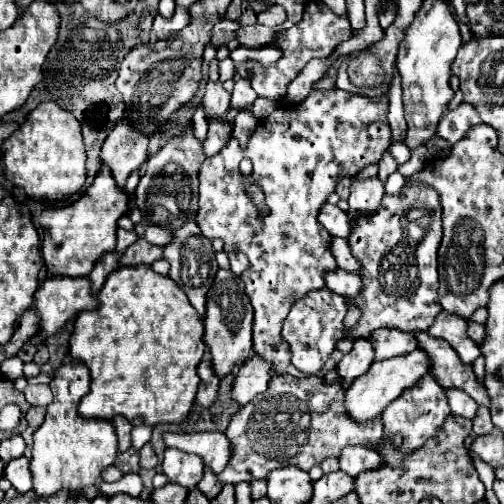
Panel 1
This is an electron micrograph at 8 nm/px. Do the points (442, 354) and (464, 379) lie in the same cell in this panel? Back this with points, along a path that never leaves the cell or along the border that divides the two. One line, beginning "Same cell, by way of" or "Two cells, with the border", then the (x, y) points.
Same cell, by way of (451, 368)

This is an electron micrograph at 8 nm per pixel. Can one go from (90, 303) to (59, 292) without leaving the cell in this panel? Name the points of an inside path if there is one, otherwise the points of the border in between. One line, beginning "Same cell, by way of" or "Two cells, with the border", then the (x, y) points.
Same cell, by way of (69, 298), (60, 292)

